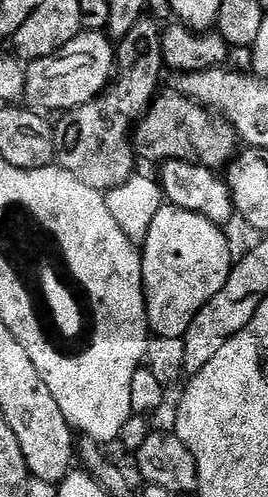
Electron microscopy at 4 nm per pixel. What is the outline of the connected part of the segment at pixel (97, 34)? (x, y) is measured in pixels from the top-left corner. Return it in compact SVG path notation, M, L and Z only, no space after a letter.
M83 31L66 53L33 59L26 64L26 102L31 102L28 104L32 108L42 109L47 113L72 111L102 95L112 82L116 67L117 51L112 40L103 31Z

